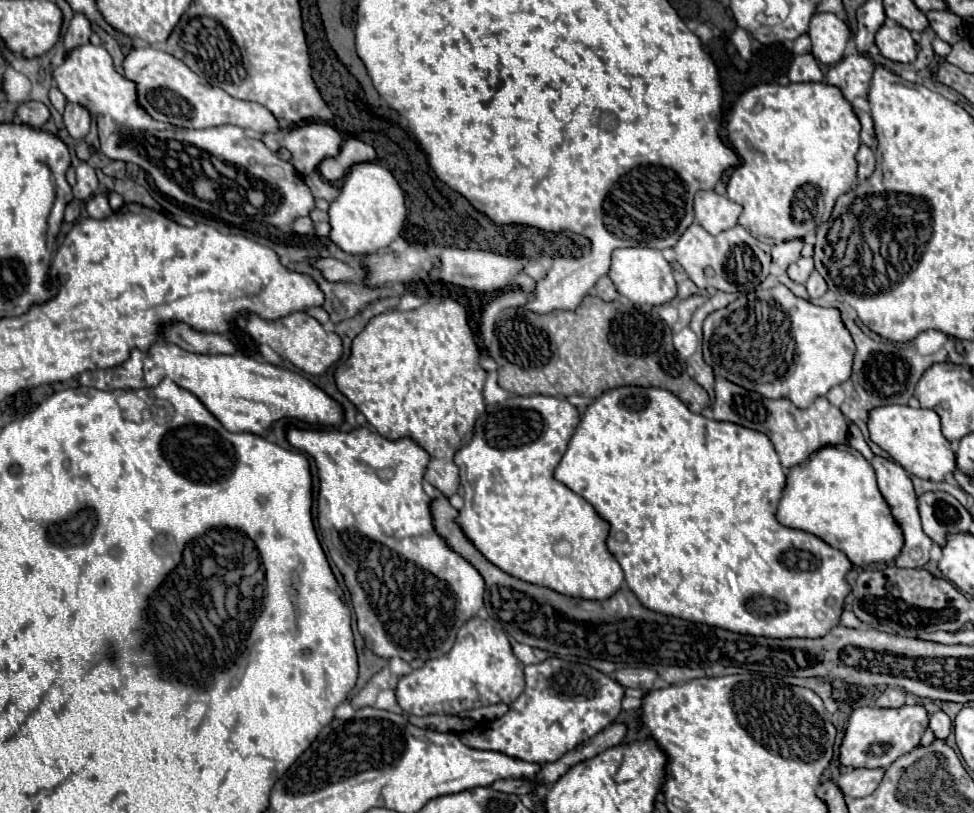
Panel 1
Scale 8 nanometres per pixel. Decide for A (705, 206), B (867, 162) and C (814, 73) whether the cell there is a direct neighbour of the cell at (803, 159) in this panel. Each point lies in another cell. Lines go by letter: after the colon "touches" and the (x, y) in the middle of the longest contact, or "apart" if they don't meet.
A: touches (736, 203)
B: touches (856, 161)
C: touches (807, 81)

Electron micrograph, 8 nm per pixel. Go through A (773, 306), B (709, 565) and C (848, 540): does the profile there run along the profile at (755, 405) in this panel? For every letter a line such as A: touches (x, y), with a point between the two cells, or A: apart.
A: touches (769, 397)
B: touches (756, 431)
C: touches (813, 453)

